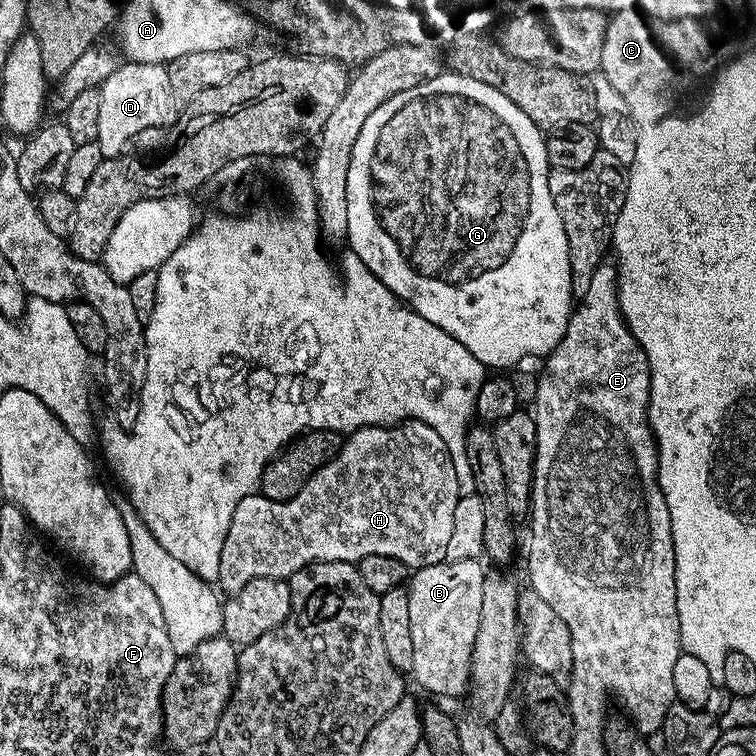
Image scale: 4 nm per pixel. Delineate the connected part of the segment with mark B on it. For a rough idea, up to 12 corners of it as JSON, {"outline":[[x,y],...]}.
{"outline":[[479,559],[407,581],[414,666],[436,696],[469,691]]}

